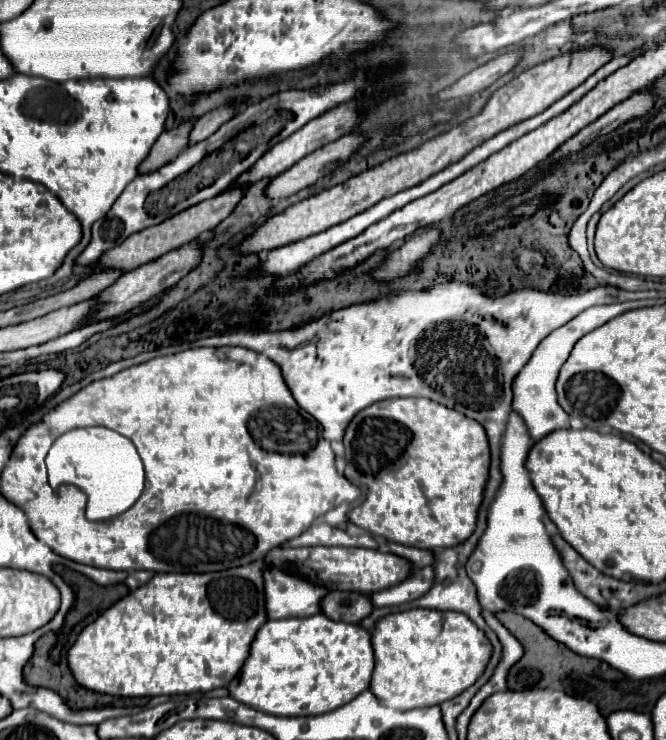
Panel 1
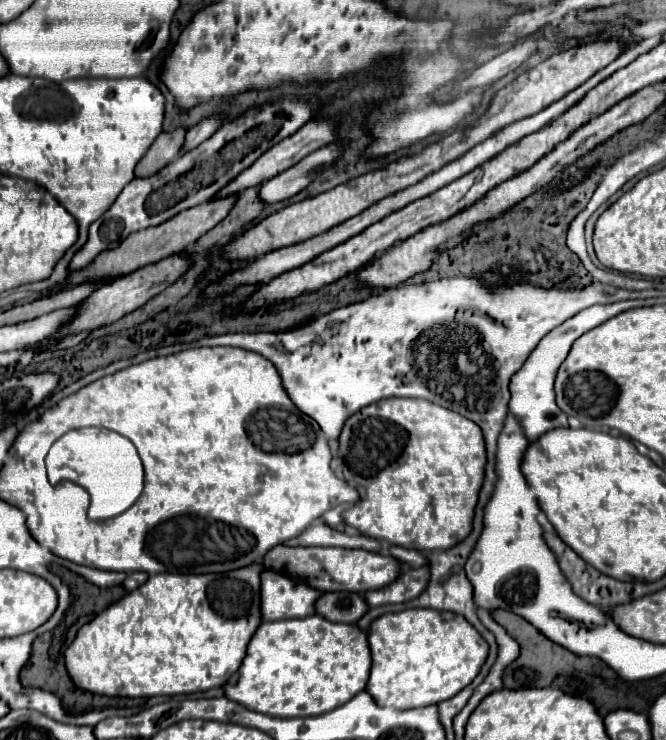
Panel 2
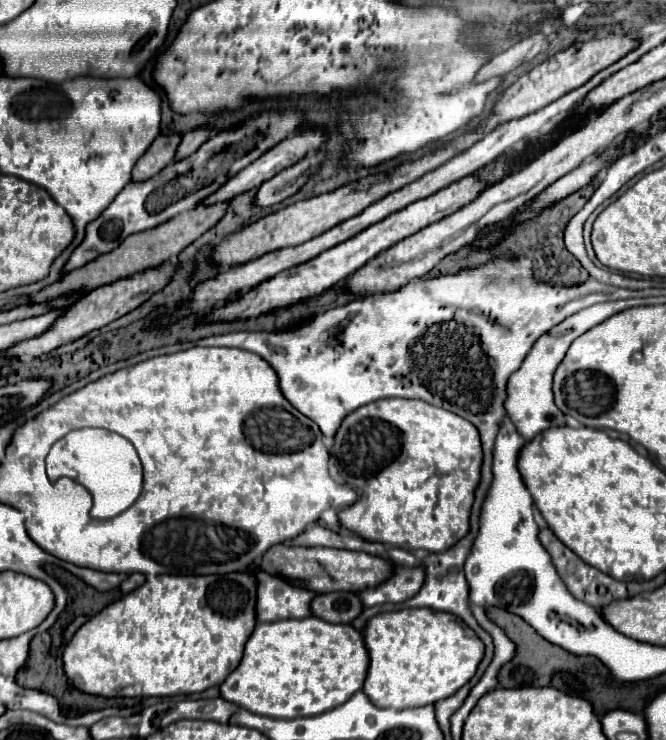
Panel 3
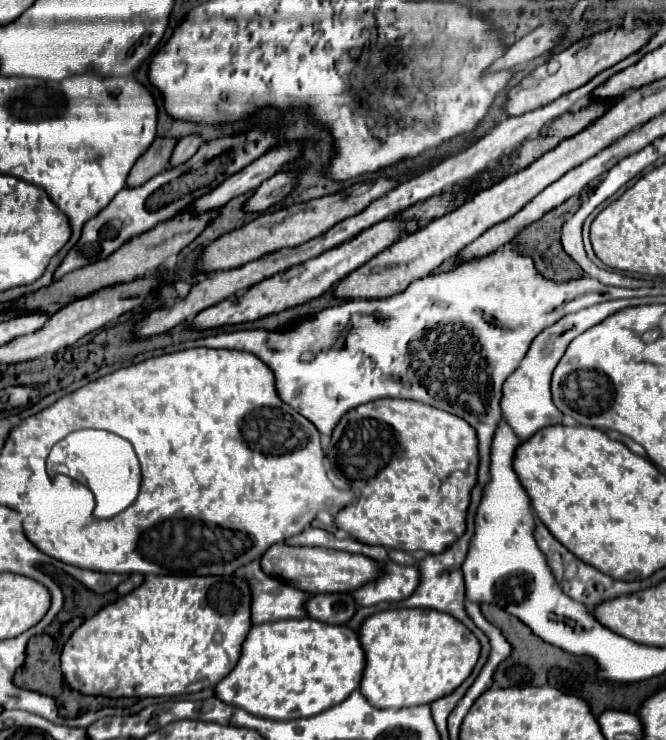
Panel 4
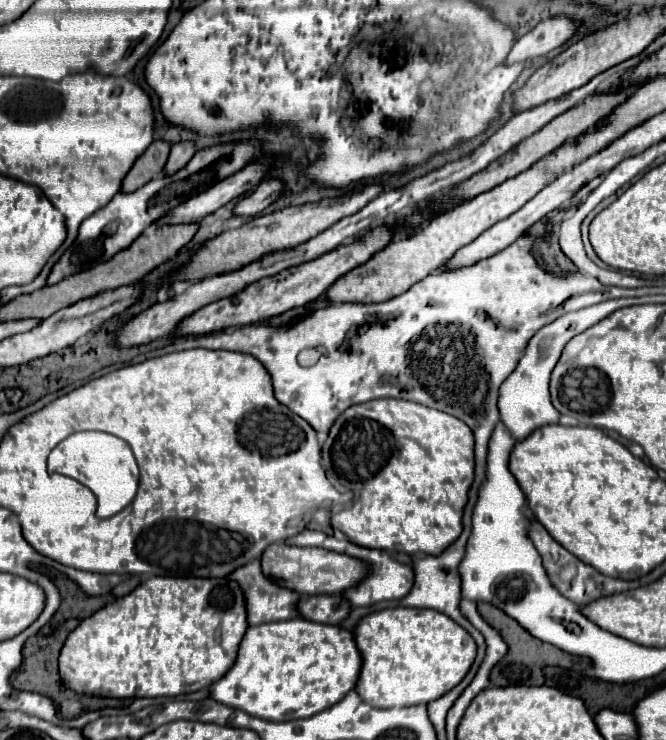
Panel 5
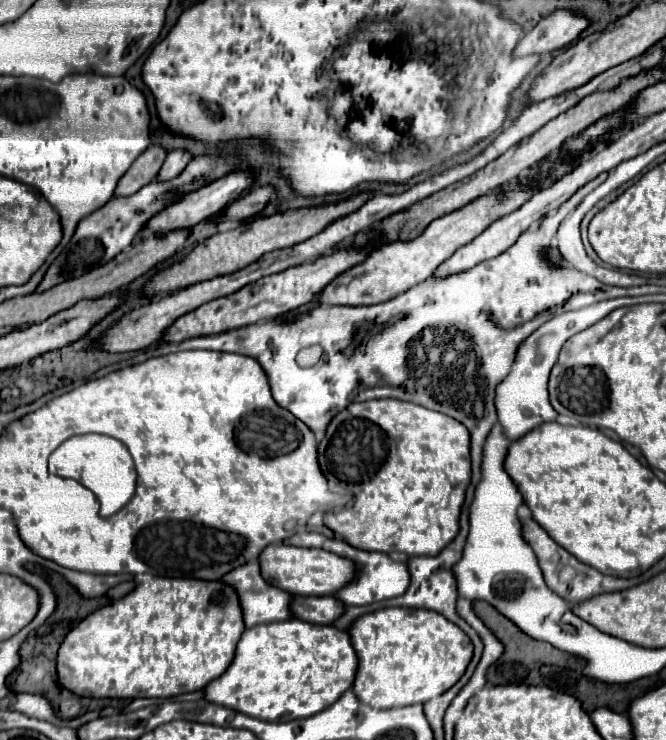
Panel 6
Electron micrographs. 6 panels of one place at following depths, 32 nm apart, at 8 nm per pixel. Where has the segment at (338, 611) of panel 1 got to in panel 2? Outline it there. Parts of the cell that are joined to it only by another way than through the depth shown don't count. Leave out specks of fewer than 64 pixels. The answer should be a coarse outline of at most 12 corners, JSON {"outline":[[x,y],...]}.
{"outline":[[324,592],[318,616],[354,624],[368,610],[356,592]]}

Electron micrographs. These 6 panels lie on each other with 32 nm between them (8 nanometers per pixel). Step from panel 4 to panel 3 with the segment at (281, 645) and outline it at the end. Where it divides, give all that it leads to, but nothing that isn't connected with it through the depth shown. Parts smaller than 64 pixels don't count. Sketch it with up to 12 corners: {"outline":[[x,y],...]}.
{"outline":[[258,624],[224,700],[282,720],[344,704],[368,652],[350,624]]}

